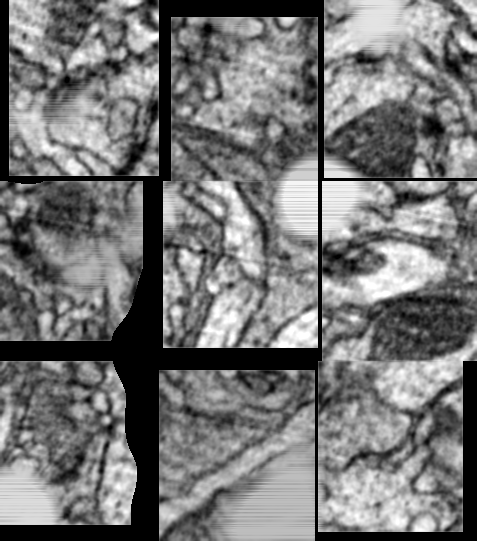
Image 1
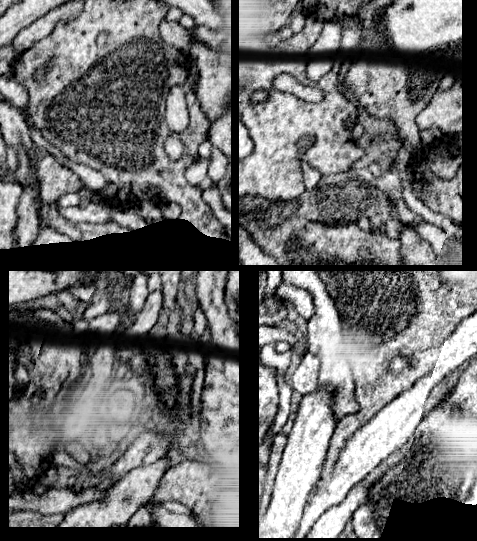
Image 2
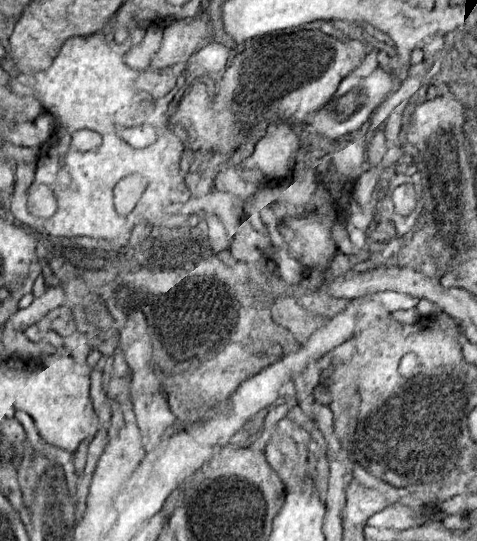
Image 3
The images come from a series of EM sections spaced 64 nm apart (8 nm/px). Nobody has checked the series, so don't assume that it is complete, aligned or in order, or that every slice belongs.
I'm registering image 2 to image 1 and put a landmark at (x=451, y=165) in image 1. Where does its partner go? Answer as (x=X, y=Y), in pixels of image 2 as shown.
(x=207, y=96)

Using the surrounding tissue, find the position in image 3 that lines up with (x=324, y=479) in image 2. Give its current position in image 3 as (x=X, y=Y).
(x=140, y=487)

